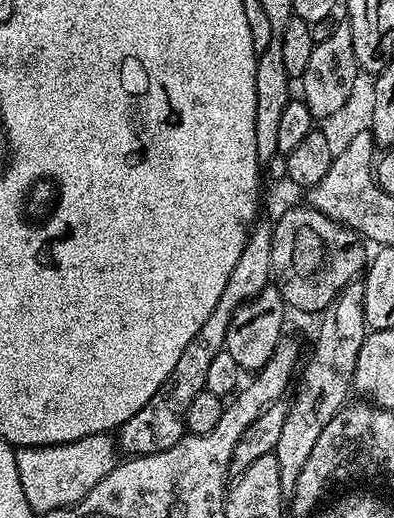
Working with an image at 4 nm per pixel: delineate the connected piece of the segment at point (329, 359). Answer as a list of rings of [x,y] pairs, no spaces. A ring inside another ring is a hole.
[[[358,279],[349,281],[334,296],[328,308],[322,310],[320,320],[322,326],[319,327],[318,338],[314,341],[314,354],[307,365],[305,362],[300,378],[293,388],[294,401],[289,402],[288,419],[273,451],[276,463],[280,463],[280,487],[286,495],[293,493],[296,479],[300,479],[300,471],[304,471],[304,463],[308,463],[312,447],[316,447],[316,439],[320,439],[324,427],[328,427],[328,423],[332,423],[342,406],[347,404],[349,397],[346,396],[351,396],[356,359],[368,332],[364,315],[363,282]]]

